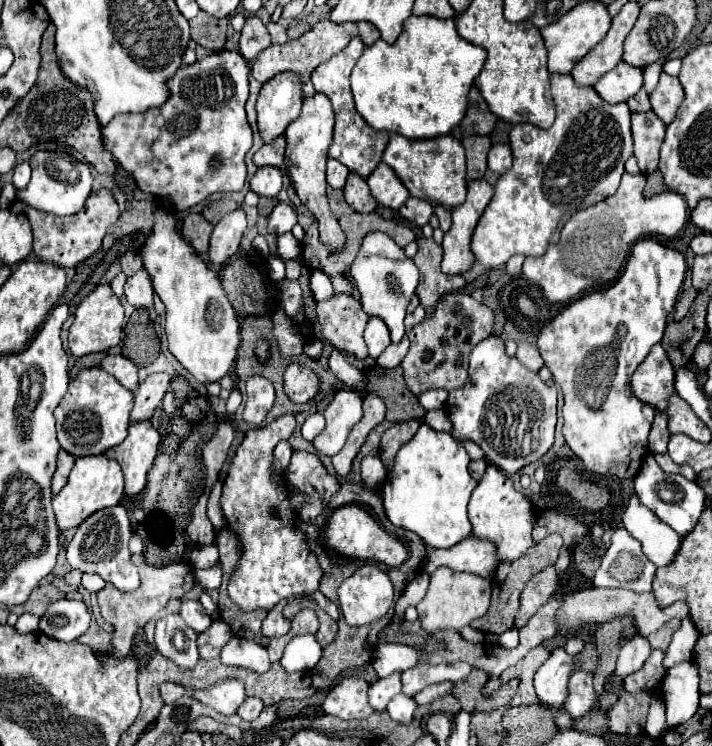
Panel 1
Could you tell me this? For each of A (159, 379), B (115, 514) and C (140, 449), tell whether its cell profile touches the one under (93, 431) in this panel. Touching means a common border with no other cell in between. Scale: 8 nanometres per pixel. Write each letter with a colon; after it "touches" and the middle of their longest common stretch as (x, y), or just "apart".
A: touches (132, 407)
B: apart
C: touches (120, 442)

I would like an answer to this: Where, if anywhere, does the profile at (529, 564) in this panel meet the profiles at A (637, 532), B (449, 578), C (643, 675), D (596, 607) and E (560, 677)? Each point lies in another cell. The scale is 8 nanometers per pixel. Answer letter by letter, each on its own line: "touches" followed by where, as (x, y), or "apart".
A: apart
B: touches (490, 602)
C: apart
D: apart
E: apart

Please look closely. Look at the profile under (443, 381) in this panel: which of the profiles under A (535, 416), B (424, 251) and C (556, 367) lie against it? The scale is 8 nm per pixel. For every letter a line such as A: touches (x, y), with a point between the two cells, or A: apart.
A: touches (468, 363)
B: touches (444, 296)
C: apart

